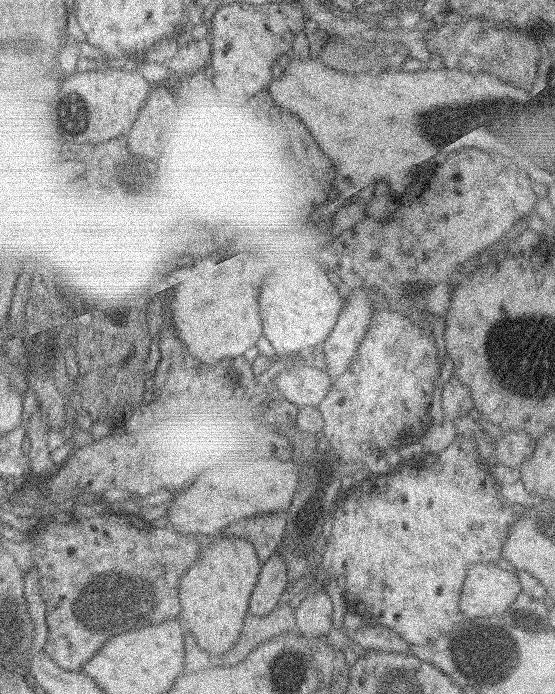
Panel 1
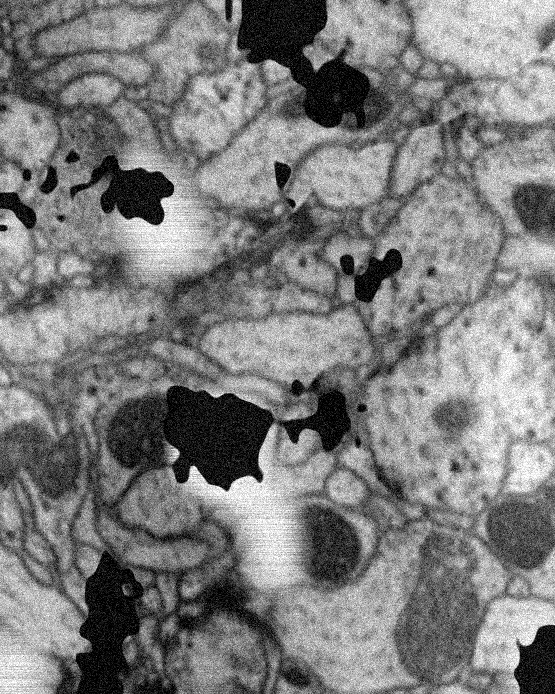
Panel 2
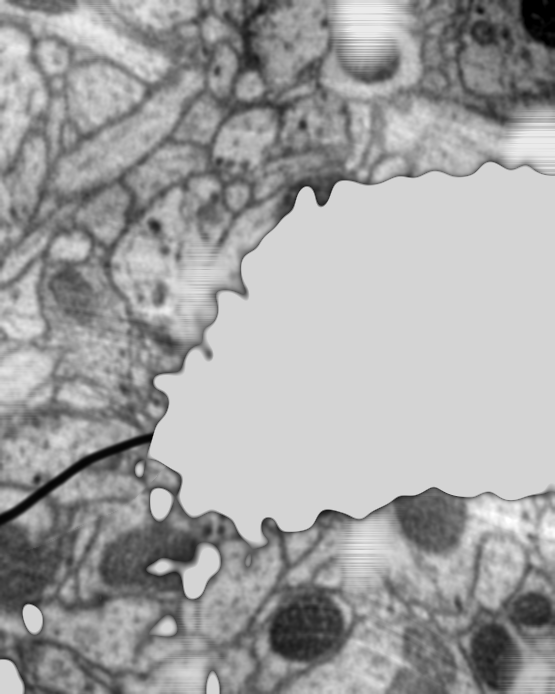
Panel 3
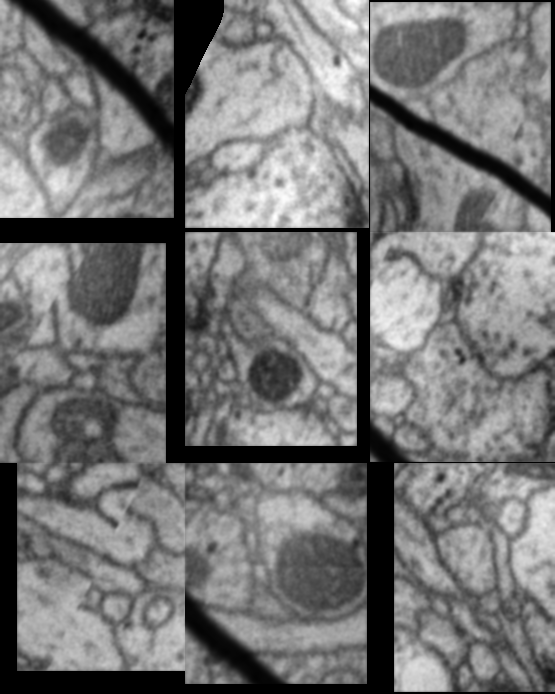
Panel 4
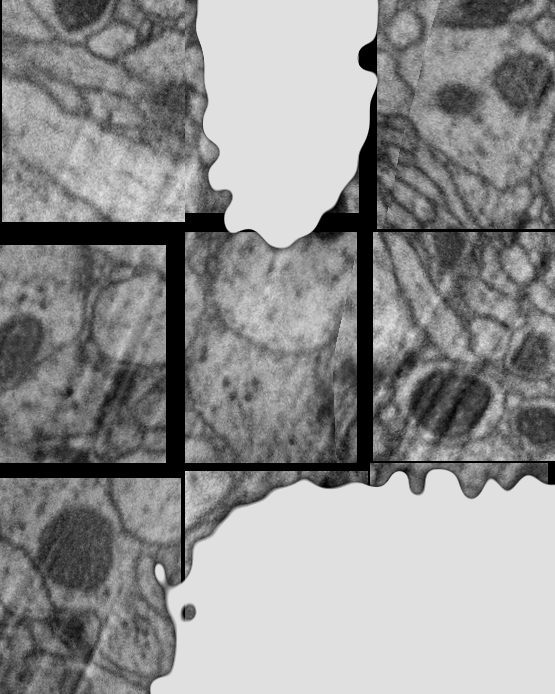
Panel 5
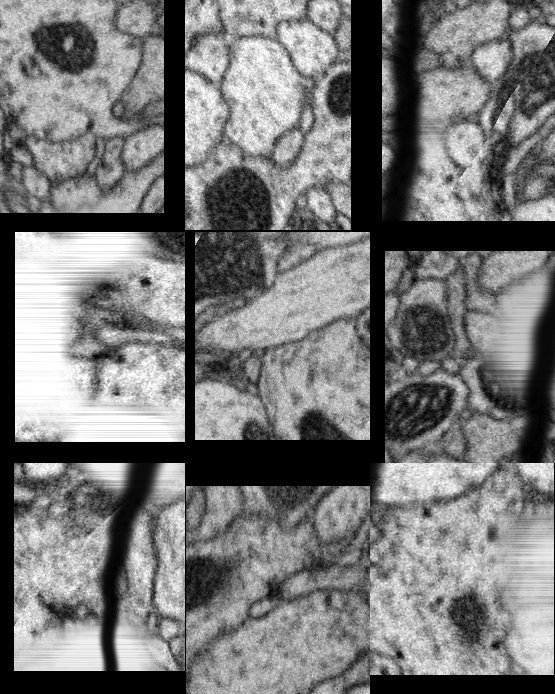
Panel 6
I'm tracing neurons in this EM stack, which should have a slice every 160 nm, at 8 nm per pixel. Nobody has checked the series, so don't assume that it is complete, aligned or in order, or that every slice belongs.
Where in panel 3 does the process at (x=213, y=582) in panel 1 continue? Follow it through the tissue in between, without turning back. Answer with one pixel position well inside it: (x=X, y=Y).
(x=241, y=574)

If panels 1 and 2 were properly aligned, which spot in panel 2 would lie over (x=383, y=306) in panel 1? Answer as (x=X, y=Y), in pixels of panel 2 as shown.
(x=423, y=169)

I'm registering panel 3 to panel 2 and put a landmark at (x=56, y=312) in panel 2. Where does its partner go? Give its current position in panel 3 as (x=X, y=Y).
(x=52, y=436)

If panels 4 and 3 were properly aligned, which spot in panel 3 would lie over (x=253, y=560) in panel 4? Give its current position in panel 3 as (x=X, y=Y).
(x=103, y=539)

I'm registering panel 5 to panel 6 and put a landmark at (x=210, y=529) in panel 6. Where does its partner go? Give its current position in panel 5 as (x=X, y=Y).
(x=137, y=594)

